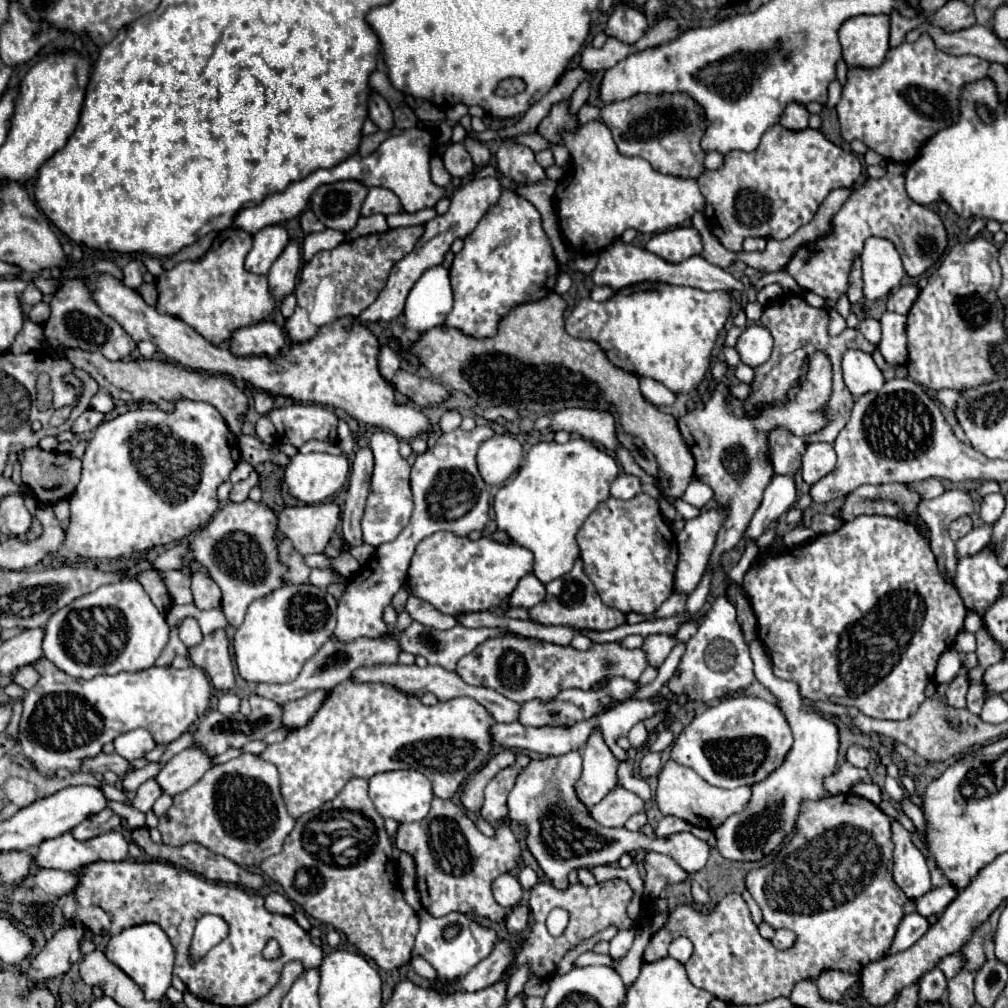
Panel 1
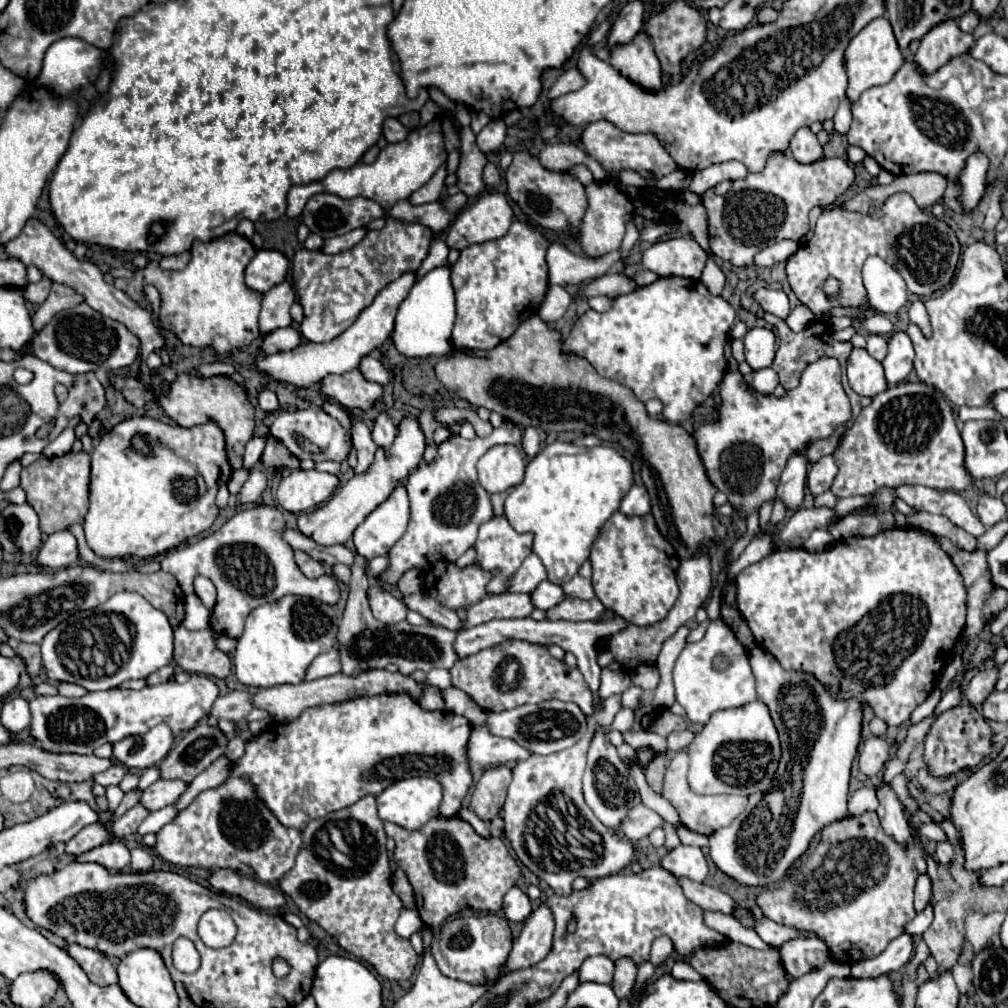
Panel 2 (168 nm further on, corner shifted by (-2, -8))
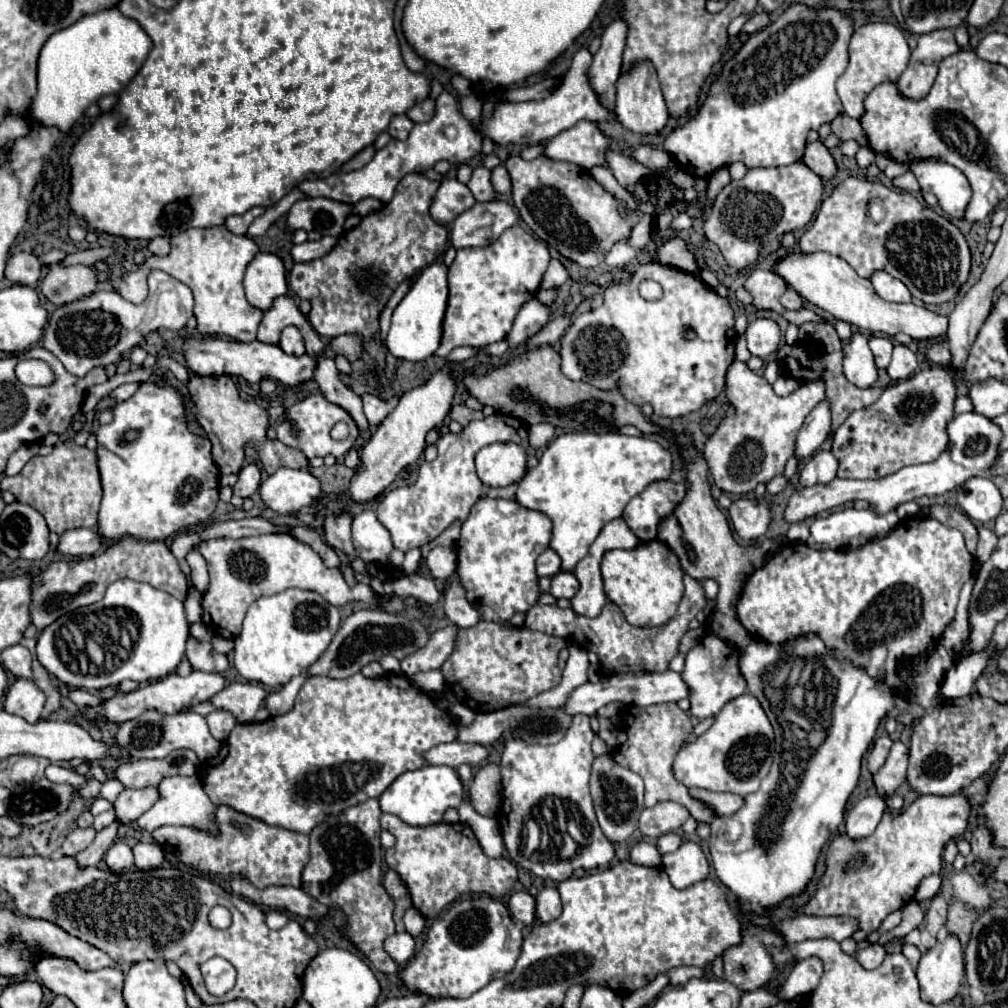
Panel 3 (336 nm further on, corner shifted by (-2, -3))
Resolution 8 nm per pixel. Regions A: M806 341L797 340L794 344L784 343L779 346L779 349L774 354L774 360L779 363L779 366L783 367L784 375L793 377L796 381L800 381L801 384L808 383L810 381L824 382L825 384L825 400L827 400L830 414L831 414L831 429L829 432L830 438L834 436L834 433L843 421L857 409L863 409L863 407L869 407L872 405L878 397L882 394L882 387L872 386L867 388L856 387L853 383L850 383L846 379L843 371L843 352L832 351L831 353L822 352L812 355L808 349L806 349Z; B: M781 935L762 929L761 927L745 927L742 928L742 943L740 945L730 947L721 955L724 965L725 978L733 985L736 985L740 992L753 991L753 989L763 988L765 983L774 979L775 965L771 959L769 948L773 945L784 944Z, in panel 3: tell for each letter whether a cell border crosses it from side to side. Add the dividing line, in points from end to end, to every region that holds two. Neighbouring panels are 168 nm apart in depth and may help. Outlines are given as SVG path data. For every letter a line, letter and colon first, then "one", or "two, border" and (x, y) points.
A: one
B: one

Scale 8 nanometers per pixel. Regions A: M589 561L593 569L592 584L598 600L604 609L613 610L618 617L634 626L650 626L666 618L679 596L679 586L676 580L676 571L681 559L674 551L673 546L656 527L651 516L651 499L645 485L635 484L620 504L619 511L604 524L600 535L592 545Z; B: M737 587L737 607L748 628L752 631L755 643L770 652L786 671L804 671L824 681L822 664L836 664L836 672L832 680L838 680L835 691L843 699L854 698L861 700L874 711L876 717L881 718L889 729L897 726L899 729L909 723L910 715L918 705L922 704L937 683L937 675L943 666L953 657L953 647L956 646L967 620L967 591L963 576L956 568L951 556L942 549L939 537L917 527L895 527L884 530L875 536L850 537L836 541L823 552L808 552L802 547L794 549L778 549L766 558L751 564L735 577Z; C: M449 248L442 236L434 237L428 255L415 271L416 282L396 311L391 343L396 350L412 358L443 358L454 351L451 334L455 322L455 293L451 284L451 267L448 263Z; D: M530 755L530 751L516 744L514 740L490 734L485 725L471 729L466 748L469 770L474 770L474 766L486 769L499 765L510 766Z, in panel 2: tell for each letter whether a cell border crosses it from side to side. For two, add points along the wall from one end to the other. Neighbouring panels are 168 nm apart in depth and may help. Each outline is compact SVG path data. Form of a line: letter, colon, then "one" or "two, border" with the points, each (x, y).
A: two, border (619, 511), (628, 516), (642, 518), (650, 515)
B: one
C: two, border (448, 266), (440, 265), (434, 267), (417, 280)
D: one

